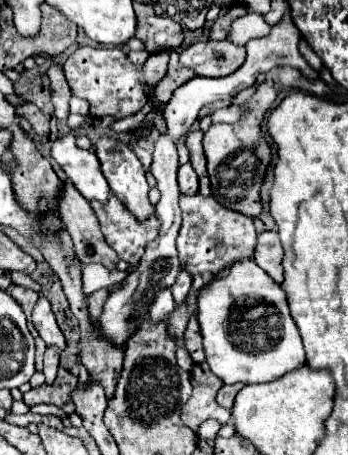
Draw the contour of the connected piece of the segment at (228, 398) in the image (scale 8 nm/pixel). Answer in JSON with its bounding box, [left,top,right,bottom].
[218,384,244,408]

